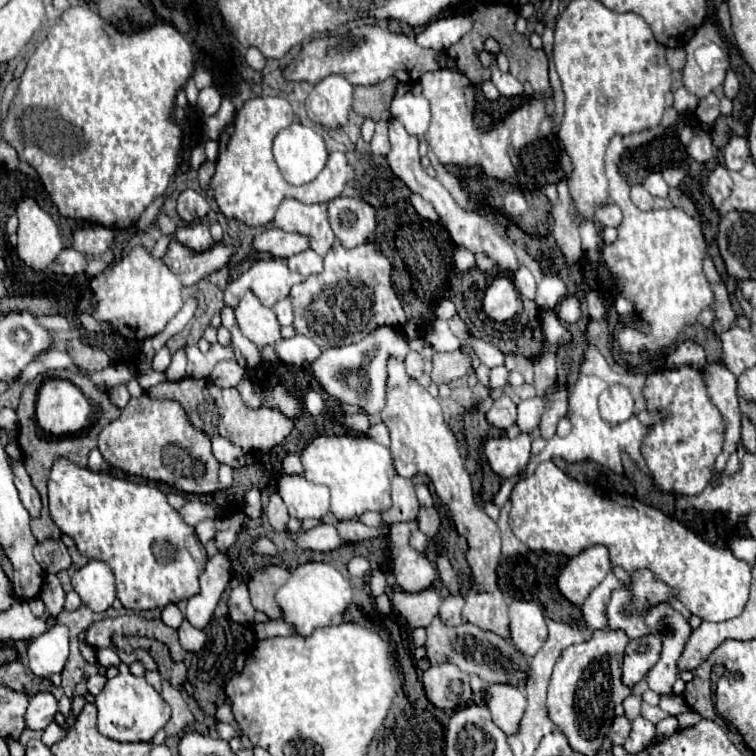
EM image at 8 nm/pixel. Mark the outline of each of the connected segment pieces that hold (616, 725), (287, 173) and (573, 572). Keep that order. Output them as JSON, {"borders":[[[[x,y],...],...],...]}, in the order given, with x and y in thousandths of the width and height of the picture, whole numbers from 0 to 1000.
{"borders":[[[[819,947],[819,950],[813,950],[813,955],[811,955],[808,966],[806,966],[806,976],[808,976],[808,981],[813,987],[827,984],[832,968],[835,968],[835,952],[829,947]]],[[[388,161],[361,185],[361,206],[382,243],[398,246],[419,235],[433,214],[427,183],[409,167]]],[[[782,722],[766,735],[755,738],[739,762],[742,786],[761,802],[769,802],[787,775],[811,754],[800,722]]]]}

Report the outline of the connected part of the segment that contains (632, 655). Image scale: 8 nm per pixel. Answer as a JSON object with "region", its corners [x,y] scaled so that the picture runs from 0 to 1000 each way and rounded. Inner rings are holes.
{"region":[[[864,839],[835,847],[827,857],[827,870],[824,870],[824,905],[827,907],[840,907],[872,873],[874,862],[874,847],[866,844]]]}

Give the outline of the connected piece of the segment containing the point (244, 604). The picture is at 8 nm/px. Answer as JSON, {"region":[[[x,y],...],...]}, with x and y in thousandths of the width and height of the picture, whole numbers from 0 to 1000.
{"region":[[[321,770],[306,780],[303,794],[300,794],[300,804],[303,804],[303,817],[308,823],[316,823],[316,825],[332,825],[335,823],[337,804],[332,802],[332,794],[327,788],[327,775]]]}

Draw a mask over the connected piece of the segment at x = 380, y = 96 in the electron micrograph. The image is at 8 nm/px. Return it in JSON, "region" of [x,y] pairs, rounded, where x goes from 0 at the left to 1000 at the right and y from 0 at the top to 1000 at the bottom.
{"region":[[[512,103],[509,108],[493,114],[470,114],[467,124],[467,146],[491,159],[515,159],[515,138],[522,124],[522,114],[528,111],[525,103]]]}

